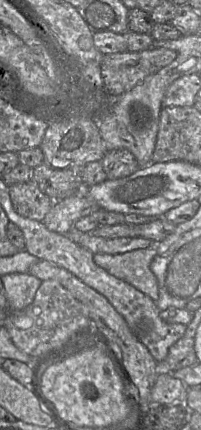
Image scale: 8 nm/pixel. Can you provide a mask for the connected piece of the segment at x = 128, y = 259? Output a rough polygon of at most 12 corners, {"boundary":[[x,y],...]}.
{"boundary":[[157,244],[121,254],[96,253],[94,262],[151,299],[150,269]]}

